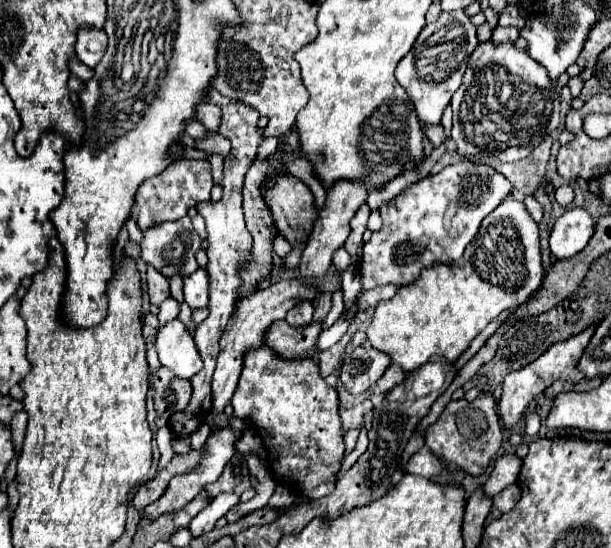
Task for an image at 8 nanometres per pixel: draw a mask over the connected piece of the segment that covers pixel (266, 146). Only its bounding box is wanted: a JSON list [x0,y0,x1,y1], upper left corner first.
[257,137,279,157]

